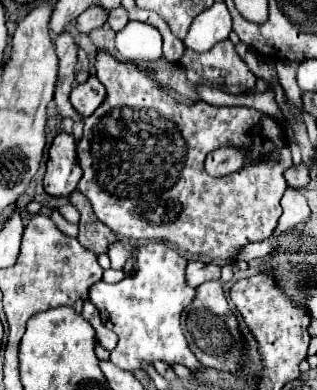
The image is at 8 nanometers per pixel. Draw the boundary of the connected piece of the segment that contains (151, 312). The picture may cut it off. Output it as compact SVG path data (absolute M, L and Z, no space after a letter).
M158 241L138 247L136 259L138 271L134 275L124 277L116 285L98 281L90 287L90 301L100 311L102 323L120 337L118 345L110 353L110 359L126 371L140 369L140 361L154 363L156 359L168 365L180 363L188 369L200 369L202 365L188 349L180 329L180 313L194 295L194 289L184 281L186 259L172 247L166 247L166 243Z

